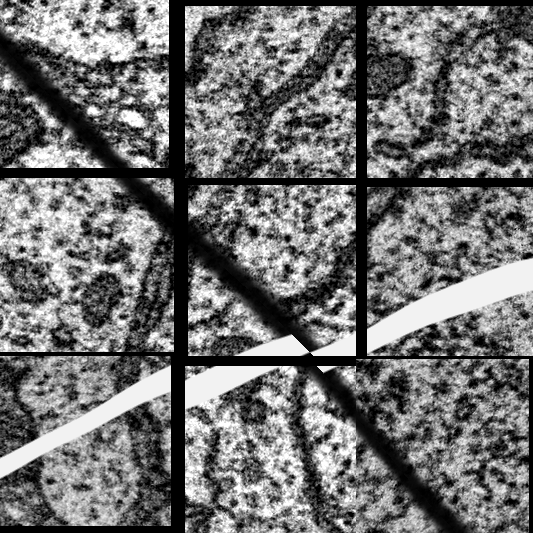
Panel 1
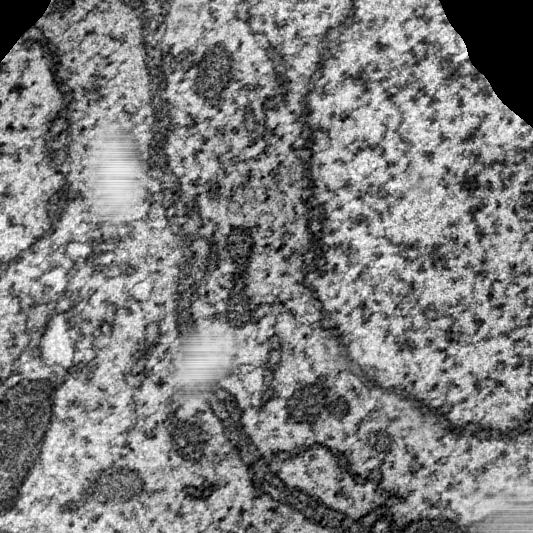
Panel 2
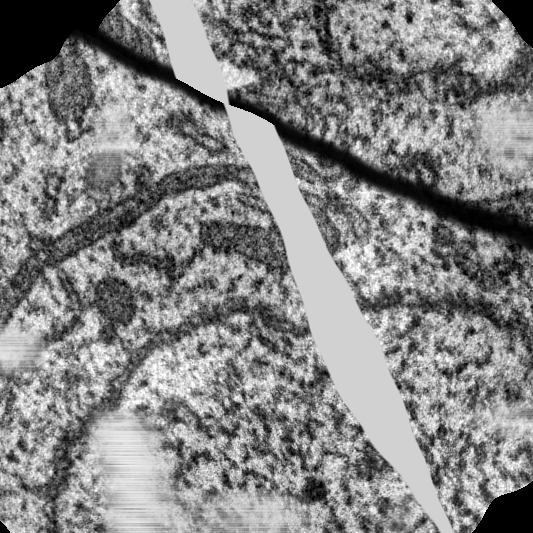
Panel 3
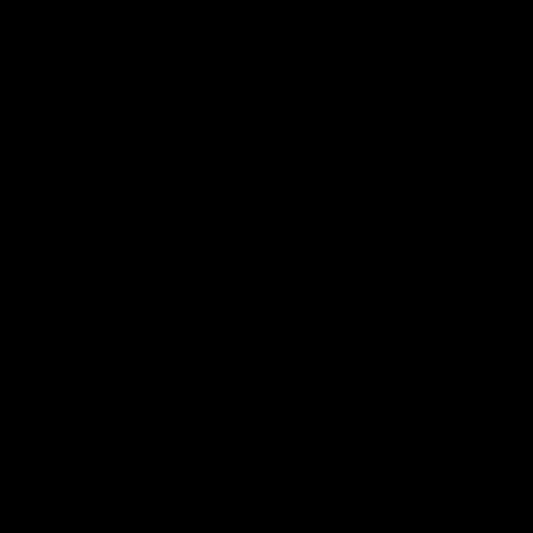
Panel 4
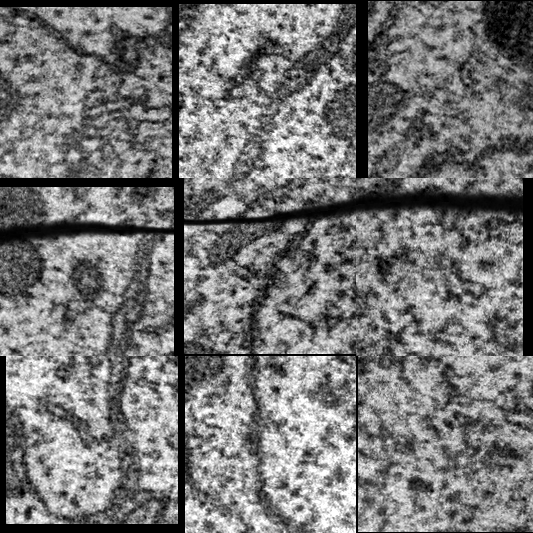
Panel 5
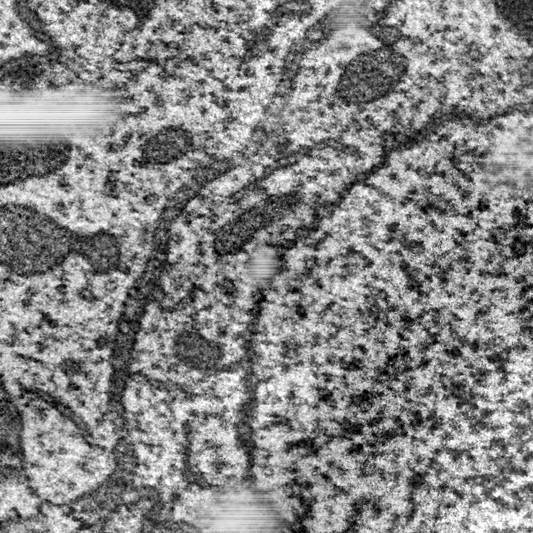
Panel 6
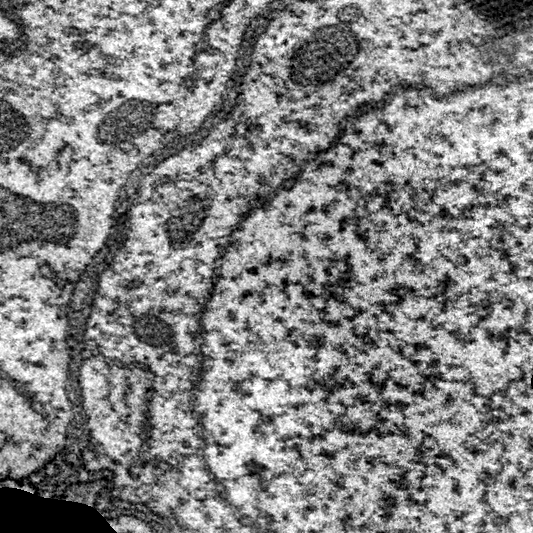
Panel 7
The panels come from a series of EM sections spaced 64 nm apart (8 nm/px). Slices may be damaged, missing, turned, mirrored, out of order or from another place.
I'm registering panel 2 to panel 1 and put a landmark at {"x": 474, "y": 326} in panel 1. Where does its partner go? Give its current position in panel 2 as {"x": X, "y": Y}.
{"x": 432, "y": 157}

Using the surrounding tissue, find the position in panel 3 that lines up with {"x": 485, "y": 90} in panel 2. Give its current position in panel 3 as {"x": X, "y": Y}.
{"x": 416, "y": 511}

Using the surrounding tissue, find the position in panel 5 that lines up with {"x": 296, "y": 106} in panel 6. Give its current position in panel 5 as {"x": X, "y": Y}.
{"x": 277, "y": 140}

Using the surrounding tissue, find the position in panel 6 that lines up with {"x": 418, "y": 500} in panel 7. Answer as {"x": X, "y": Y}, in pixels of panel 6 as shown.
{"x": 461, "y": 521}

